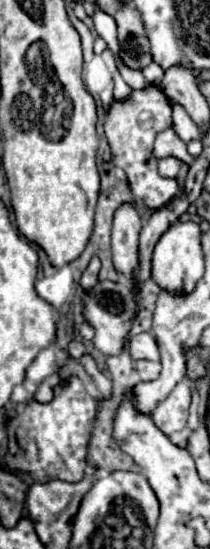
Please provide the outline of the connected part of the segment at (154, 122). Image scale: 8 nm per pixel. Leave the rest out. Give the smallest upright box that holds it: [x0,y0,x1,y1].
[105,64,179,208]

